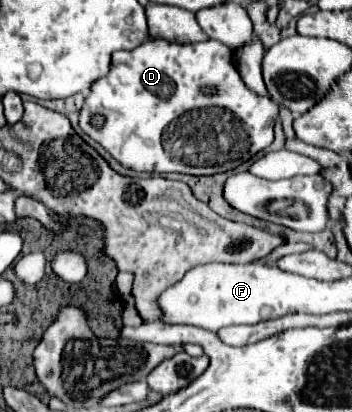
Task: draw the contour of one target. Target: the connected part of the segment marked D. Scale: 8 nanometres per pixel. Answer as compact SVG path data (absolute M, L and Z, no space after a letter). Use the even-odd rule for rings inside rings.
M153 39L139 49L119 51L113 55L111 73L91 87L91 95L79 115L81 129L99 141L121 165L135 171L147 173L189 173L189 175L215 175L237 169L239 165L251 161L259 151L267 149L275 135L273 127L279 117L279 105L271 97L261 97L253 93L241 79L235 63L233 51L219 41L203 43L169 43L165 39ZM93 115L103 117L103 125L93 125Z

